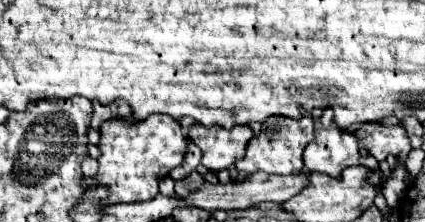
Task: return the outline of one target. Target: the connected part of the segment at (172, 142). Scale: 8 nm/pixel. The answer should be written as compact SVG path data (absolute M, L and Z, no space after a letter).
M153 114L142 121L129 124L123 118L113 118L101 124L101 156L97 180L109 186L109 196L105 204L119 202L147 202L157 196L159 182L169 176L173 168L183 164L187 138L181 124L166 114Z

